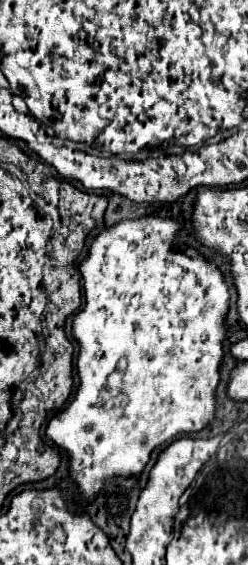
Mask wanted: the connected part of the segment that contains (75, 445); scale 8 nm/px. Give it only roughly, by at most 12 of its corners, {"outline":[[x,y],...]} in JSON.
{"outline":[[161,218],[81,262],[47,426],[93,498],[215,414],[229,290]]}

